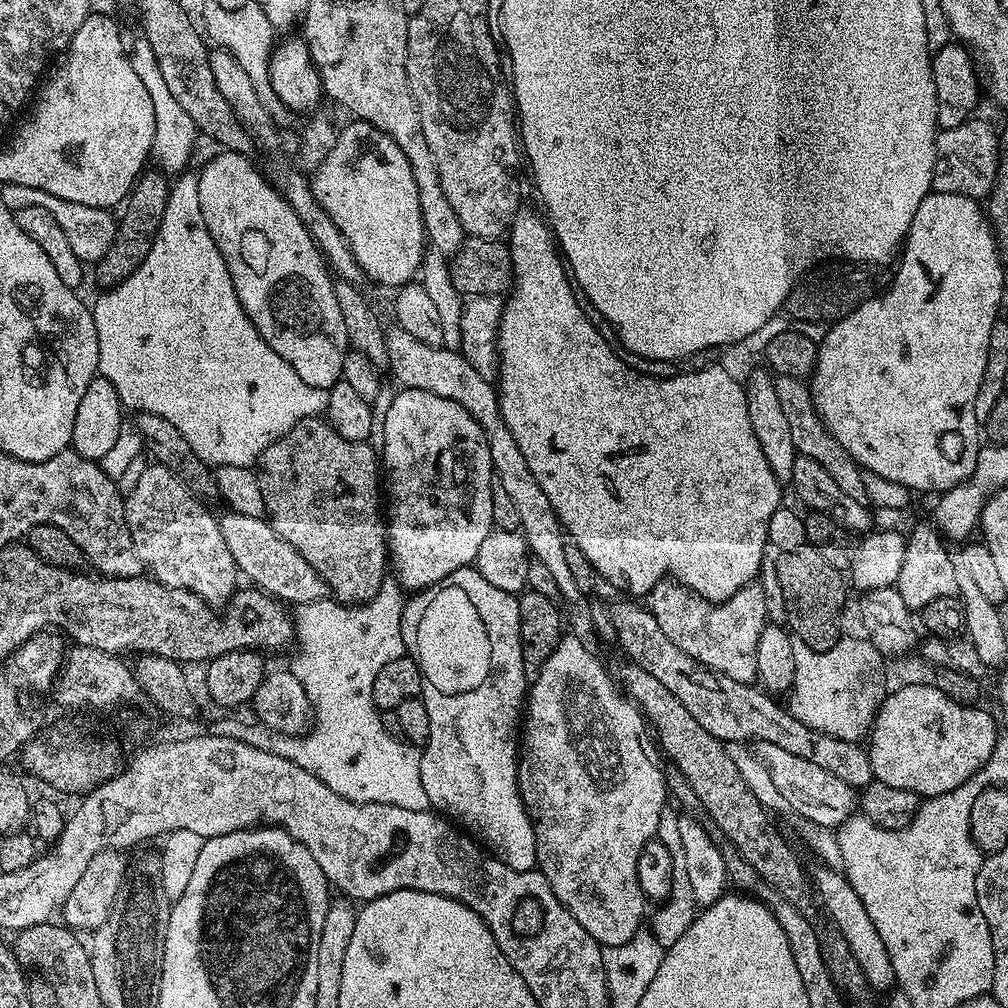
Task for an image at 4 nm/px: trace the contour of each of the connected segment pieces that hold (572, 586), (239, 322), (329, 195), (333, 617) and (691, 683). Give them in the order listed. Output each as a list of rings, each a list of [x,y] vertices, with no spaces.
[[[399,326],[387,329],[388,362],[390,372],[396,375],[397,385],[413,388],[414,390],[430,390],[430,394],[438,394],[442,398],[450,398],[461,404],[464,409],[480,423],[484,437],[488,439],[488,449],[492,459],[492,470],[495,479],[505,487],[506,494],[514,501],[518,509],[520,532],[528,545],[529,553],[536,557],[551,571],[560,591],[559,599],[572,607],[572,613],[567,613],[566,624],[570,627],[571,635],[579,640],[592,642],[596,636],[596,628],[592,625],[592,612],[588,609],[586,593],[580,589],[580,584],[574,578],[572,567],[566,551],[566,533],[560,526],[560,520],[550,506],[550,498],[540,489],[540,483],[530,474],[530,466],[526,466],[526,458],[522,458],[522,450],[518,450],[518,442],[514,442],[514,434],[500,417],[500,401],[498,392],[491,383],[478,374],[470,363],[464,360],[459,351],[427,345],[426,342],[414,338]]]
[[[185,170],[171,181],[168,189],[168,201],[166,202],[166,214],[162,214],[162,226],[158,226],[158,234],[154,238],[154,242],[150,246],[150,250],[146,254],[146,258],[142,262],[142,266],[138,266],[138,270],[134,270],[134,274],[130,274],[130,278],[126,278],[122,283],[114,285],[113,288],[101,291],[100,297],[97,298],[96,304],[91,305],[92,317],[94,318],[94,330],[98,330],[98,366],[96,367],[97,373],[104,376],[109,380],[110,384],[114,386],[117,391],[118,398],[120,399],[123,407],[130,410],[136,408],[137,413],[149,412],[150,414],[158,414],[158,418],[166,418],[166,422],[171,422],[173,426],[182,433],[182,438],[186,438],[186,442],[190,442],[190,450],[194,450],[194,454],[198,454],[198,458],[202,458],[205,464],[209,466],[217,466],[225,464],[226,466],[240,466],[252,468],[260,459],[260,455],[264,453],[267,448],[274,442],[278,442],[278,438],[282,438],[290,429],[298,422],[302,422],[311,416],[320,416],[328,407],[328,389],[315,388],[306,382],[302,382],[302,378],[298,378],[298,374],[291,368],[281,356],[274,354],[274,350],[267,342],[260,337],[258,330],[254,326],[254,322],[250,322],[250,318],[246,314],[246,310],[242,310],[242,302],[238,302],[238,294],[234,290],[234,282],[230,278],[230,270],[226,270],[226,262],[222,258],[222,254],[218,250],[218,246],[214,242],[214,238],[210,238],[210,230],[206,230],[206,218],[202,218],[202,210],[198,206],[198,182],[200,181],[199,175],[195,171]]]
[[[353,119],[338,134],[332,148],[327,149],[325,160],[311,173],[310,183],[314,198],[318,198],[322,210],[334,218],[334,226],[342,230],[358,266],[369,281],[377,280],[390,290],[396,290],[420,272],[426,237],[422,210],[418,204],[418,185],[414,182],[410,162],[394,138],[365,120]]]
[[[386,578],[380,583],[378,594],[374,594],[372,600],[367,600],[365,604],[357,604],[349,606],[337,602],[332,598],[315,600],[309,604],[297,604],[294,608],[294,644],[296,653],[292,656],[292,664],[290,671],[294,674],[294,678],[298,678],[298,682],[302,682],[302,686],[308,695],[308,701],[312,703],[312,714],[314,723],[309,727],[303,736],[284,736],[280,732],[269,732],[263,724],[253,723],[253,728],[236,728],[231,729],[231,736],[235,740],[245,740],[246,743],[252,744],[256,748],[267,748],[269,752],[278,754],[282,758],[286,758],[290,762],[294,762],[294,766],[302,766],[302,770],[310,770],[310,774],[314,774],[322,782],[326,782],[326,786],[330,786],[330,790],[334,790],[334,794],[338,794],[342,798],[352,800],[355,804],[389,804],[390,806],[402,806],[402,810],[418,810],[425,811],[429,807],[426,798],[426,790],[422,787],[422,770],[420,769],[421,753],[413,748],[411,744],[405,742],[399,735],[388,733],[388,728],[384,725],[381,709],[377,708],[374,702],[374,678],[382,670],[382,666],[386,666],[386,662],[394,662],[394,658],[405,655],[406,641],[402,634],[402,614],[404,613],[404,605],[406,603],[405,589],[401,588],[395,579]]]
[[[630,598],[620,601],[608,612],[608,620],[612,623],[612,632],[625,652],[627,659],[633,664],[642,666],[646,674],[658,678],[699,724],[710,730],[714,738],[725,742],[759,742],[782,746],[782,750],[790,750],[790,754],[798,754],[798,758],[806,758],[806,762],[814,762],[822,766],[822,770],[830,770],[842,778],[850,787],[862,790],[871,784],[874,777],[867,747],[857,742],[846,742],[842,738],[834,738],[798,722],[787,707],[779,704],[779,699],[752,684],[734,682],[734,678],[726,678],[726,674],[715,672],[705,664],[698,663],[690,654],[682,654],[666,634],[662,634],[658,622],[654,622],[654,614],[648,611],[643,603]]]

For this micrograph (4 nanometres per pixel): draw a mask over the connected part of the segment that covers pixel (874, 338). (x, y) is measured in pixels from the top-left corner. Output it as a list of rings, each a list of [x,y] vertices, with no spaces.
[[[929,192],[922,206],[918,206],[918,214],[914,214],[914,222],[908,228],[907,237],[902,245],[904,257],[900,260],[896,281],[889,286],[885,296],[873,295],[829,327],[832,329],[825,334],[824,341],[819,341],[816,369],[810,377],[814,406],[822,422],[828,427],[828,433],[838,438],[838,442],[842,442],[846,454],[850,454],[850,458],[854,458],[863,471],[882,474],[882,478],[890,478],[890,482],[898,482],[913,493],[943,494],[963,483],[976,469],[976,459],[982,447],[982,424],[974,414],[974,398],[978,398],[978,386],[982,386],[982,374],[986,370],[990,330],[1001,315],[1000,303],[1004,300],[1004,264],[1000,261],[998,241],[985,209],[976,204],[979,203],[971,196]]]

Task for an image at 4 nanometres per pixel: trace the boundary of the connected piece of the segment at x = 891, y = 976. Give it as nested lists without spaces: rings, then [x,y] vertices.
[[[820,866],[817,869],[816,876],[814,872],[814,888],[819,899],[820,896],[824,899],[825,910],[832,915],[831,923],[846,938],[862,974],[866,974],[869,988],[877,993],[887,993],[896,984],[894,966],[890,962],[890,954],[886,952],[886,946],[874,922],[870,920],[870,914],[866,914],[866,906],[862,906],[862,898],[854,894],[854,886],[850,886],[843,871],[827,866]]]

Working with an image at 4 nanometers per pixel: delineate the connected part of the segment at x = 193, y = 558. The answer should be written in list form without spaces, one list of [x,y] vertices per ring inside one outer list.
[[[155,462],[149,465],[149,468],[141,470],[132,493],[127,493],[124,502],[124,517],[128,523],[128,533],[141,565],[150,573],[151,579],[165,584],[168,588],[188,590],[198,594],[198,598],[213,606],[227,604],[228,599],[236,593],[238,573],[234,558],[226,547],[226,538],[222,538],[217,517],[215,515],[212,517],[204,509],[207,507],[198,497],[173,472],[166,470],[166,466]]]

